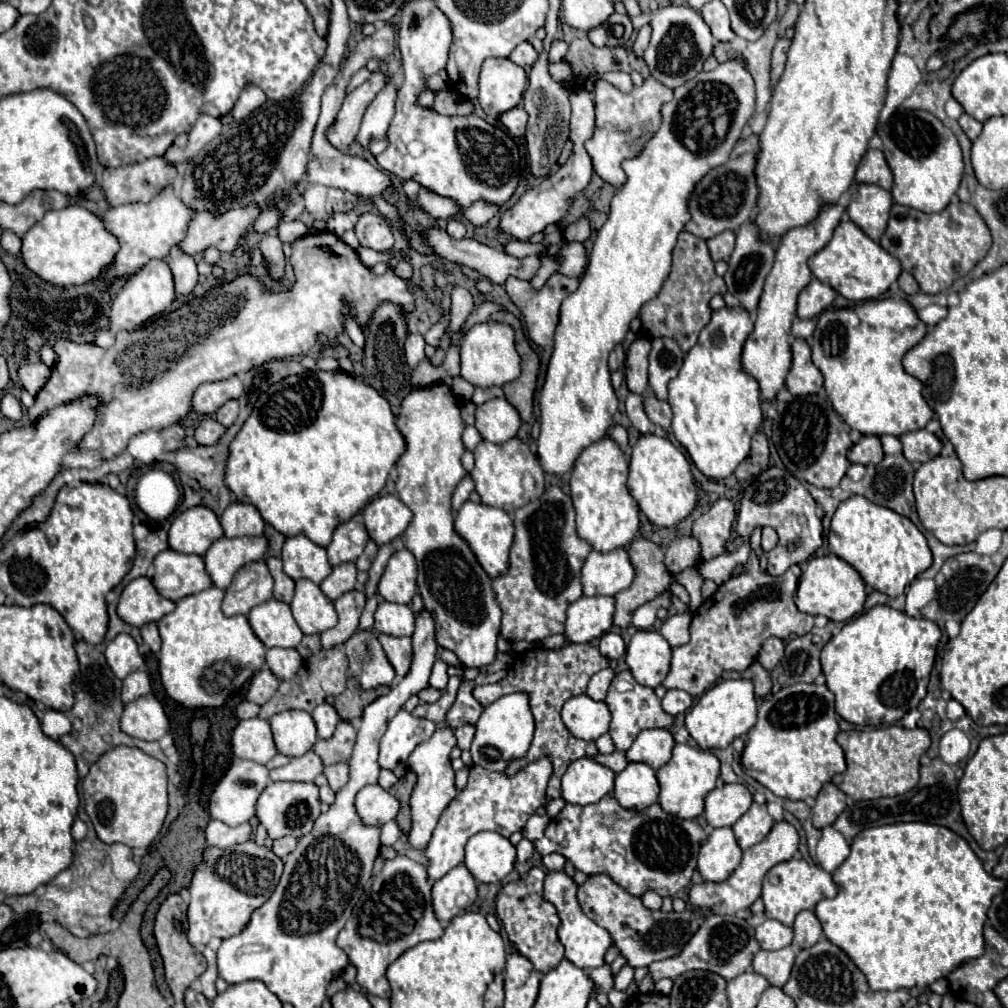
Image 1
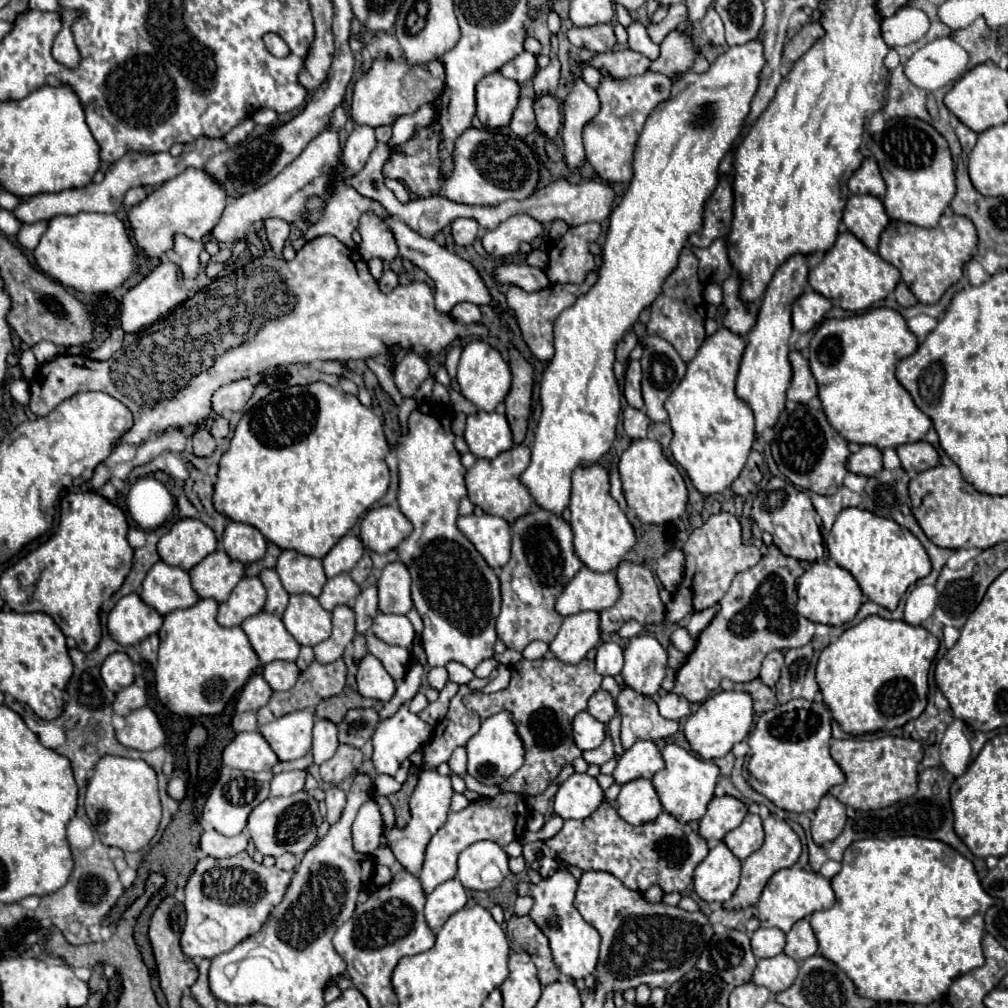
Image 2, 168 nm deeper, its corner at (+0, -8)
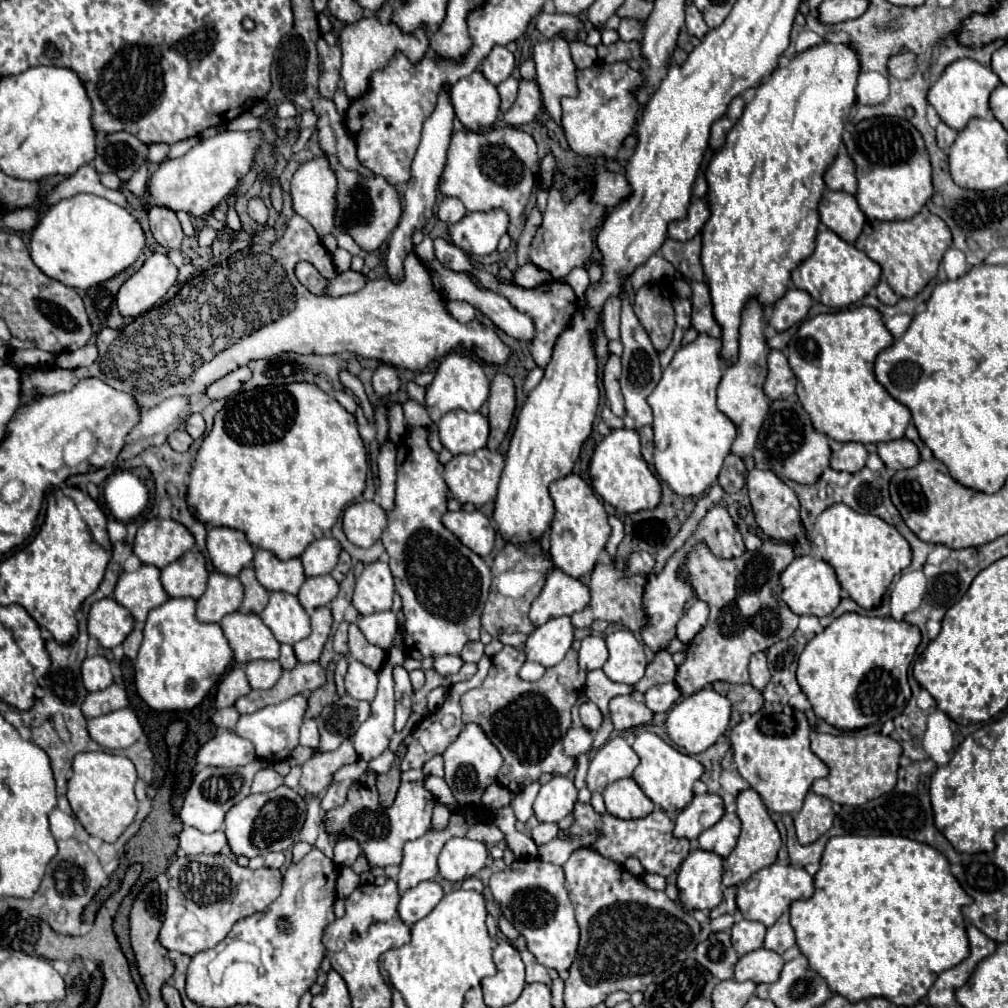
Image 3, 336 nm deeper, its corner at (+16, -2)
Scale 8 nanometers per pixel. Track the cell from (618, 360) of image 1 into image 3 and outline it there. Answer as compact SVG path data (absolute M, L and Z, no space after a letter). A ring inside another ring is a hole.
M612 295L606 299L606 303L602 307L602 325L604 325L604 333L608 339L620 337L618 323L620 323L620 299L616 295Z

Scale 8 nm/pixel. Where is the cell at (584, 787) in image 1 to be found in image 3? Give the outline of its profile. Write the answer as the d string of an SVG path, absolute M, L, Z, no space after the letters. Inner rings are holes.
M554 775L550 783L542 785L534 801L534 815L540 823L558 823L574 809L576 797L578 789L574 787L572 779Z

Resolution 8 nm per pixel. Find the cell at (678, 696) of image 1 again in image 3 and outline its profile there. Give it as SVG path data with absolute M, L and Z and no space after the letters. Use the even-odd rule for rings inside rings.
M664 683L664 685L654 685L646 691L646 705L654 711L654 713L664 713L668 711L674 701L680 697L680 691L676 687L676 683Z

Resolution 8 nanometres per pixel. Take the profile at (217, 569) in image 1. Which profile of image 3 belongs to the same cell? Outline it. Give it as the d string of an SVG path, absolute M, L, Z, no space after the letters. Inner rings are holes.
M188 551L168 567L160 569L160 581L168 597L198 599L204 593L208 571L202 553Z

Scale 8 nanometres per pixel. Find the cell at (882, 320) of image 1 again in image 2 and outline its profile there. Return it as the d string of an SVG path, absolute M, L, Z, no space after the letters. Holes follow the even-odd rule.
M876 307L844 319L822 321L822 325L816 329L810 341L808 361L810 361L812 375L818 381L818 397L822 401L824 413L830 425L846 441L854 441L858 445L876 445L878 449L884 449L884 447L898 447L902 443L914 443L924 439L924 435L932 427L932 421L914 405L910 393L898 383L894 375L894 365L900 359L916 353L916 349L918 349L918 339L908 329L906 319L888 307Z

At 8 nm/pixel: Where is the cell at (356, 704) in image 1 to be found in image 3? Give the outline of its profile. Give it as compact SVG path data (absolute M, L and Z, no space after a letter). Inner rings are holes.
M328 671L326 685L322 685L322 687L318 687L318 689L314 689L310 693L310 697L308 697L308 711L306 711L308 717L318 717L326 705L330 705L330 703L334 703L338 699L336 689L334 689L334 677L332 675L334 673Z

